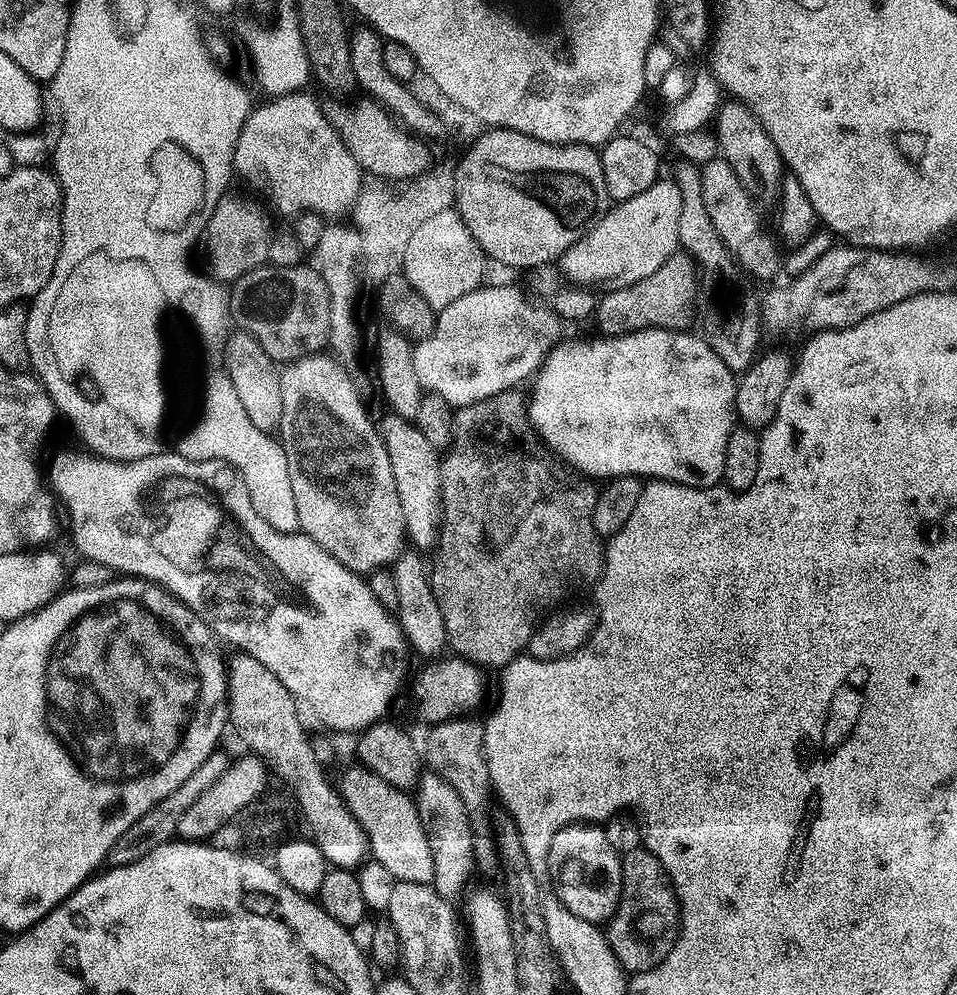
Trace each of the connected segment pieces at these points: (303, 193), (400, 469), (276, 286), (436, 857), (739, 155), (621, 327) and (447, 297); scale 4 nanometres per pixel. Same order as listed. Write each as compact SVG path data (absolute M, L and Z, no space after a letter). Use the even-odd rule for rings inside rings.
M301 90L299 92L287 92L284 96L276 96L269 104L253 107L252 111L248 113L246 122L242 126L242 130L238 134L238 142L234 146L234 162L232 167L235 175L240 176L249 184L252 188L257 188L278 211L284 216L292 216L291 218L299 218L305 213L312 213L315 216L321 218L329 218L328 216L340 216L343 212L346 214L351 213L356 204L356 199L359 198L360 191L362 189L362 183L360 183L360 176L362 177L362 169L360 163L354 159L350 154L350 150L342 142L342 138L336 133L336 125L332 123L329 113L323 112L320 109L320 104L311 96L311 91Z
M388 414L384 421L379 421L378 431L384 437L386 454L390 454L390 462L394 470L394 482L398 486L398 502L402 502L402 518L404 519L404 531L407 539L412 540L417 549L431 549L435 545L436 537L440 531L440 462L441 453L418 430L413 421L395 414Z
M301 262L289 268L274 268L265 266L247 272L240 280L235 281L230 288L230 303L232 319L243 331L248 332L277 362L301 360L304 356L314 356L323 353L328 348L330 338L330 290L326 290L326 282L320 277L315 267L306 266Z
M431 770L421 773L414 789L414 803L427 836L427 844L431 848L430 870L434 872L432 885L441 897L454 900L461 891L461 894L465 891L464 886L474 866L474 840L468 820L468 806L462 802L454 786Z
M730 98L723 101L714 119L714 135L719 144L719 155L738 174L738 182L750 190L756 188L779 189L780 181L786 172L786 165L781 160L774 142L760 119L745 105L743 101Z
M677 250L654 274L634 282L625 288L605 291L599 297L594 313L594 321L605 337L625 336L653 326L664 326L668 320L680 320L688 312L692 300L692 287L698 284L698 269L691 256Z
M448 206L441 212L428 214L428 224L412 236L412 244L402 245L404 268L402 275L414 286L426 302L437 310L457 301L464 294L485 283L484 264L486 257L478 246L478 242L470 234L466 222L461 218L455 207Z

